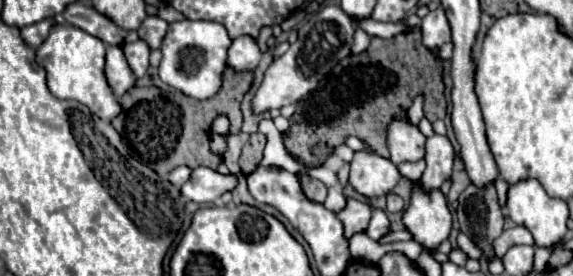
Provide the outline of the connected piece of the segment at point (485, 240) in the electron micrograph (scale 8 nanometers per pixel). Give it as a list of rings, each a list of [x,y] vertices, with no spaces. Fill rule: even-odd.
[[[470,183],[458,197],[456,217],[460,231],[468,235],[476,245],[480,245],[488,259],[494,257],[490,243],[504,231],[504,209],[498,203],[496,187],[482,189]]]

